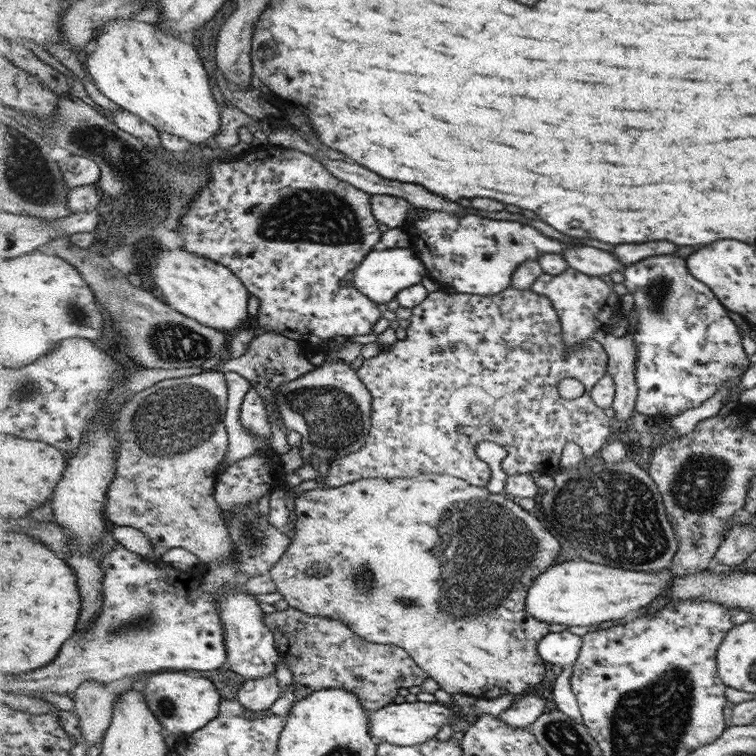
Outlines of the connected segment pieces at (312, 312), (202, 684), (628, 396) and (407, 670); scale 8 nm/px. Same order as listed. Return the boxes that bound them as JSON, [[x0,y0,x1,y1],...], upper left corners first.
[[180,146,380,348],[144,672,224,736],[593,330,637,422],[265,606,428,711]]

